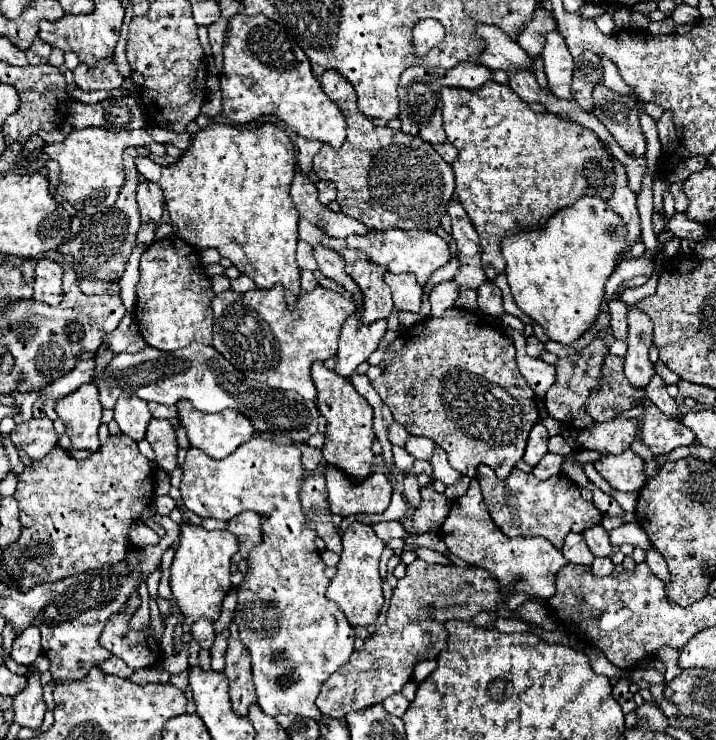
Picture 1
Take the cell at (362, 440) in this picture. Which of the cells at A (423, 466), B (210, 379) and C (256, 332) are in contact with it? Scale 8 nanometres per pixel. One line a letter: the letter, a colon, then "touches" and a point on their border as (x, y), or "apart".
A: apart
B: touches (317, 406)
C: touches (312, 377)

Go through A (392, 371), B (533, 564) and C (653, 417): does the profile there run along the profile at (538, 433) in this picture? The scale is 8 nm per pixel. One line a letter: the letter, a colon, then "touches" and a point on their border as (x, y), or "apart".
A: touches (527, 438)
B: apart
C: apart

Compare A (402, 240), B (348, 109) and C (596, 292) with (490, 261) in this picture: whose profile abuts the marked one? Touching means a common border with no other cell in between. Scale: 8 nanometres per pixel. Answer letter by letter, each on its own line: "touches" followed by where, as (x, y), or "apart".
A: apart
B: touches (454, 180)
C: touches (543, 226)

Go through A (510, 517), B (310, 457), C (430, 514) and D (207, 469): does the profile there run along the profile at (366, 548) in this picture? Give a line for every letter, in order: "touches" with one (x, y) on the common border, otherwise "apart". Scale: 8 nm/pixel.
A: apart
B: apart
C: apart
D: touches (337, 605)

